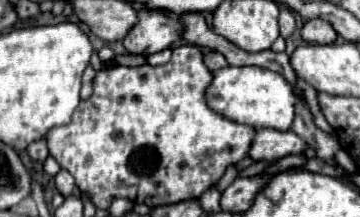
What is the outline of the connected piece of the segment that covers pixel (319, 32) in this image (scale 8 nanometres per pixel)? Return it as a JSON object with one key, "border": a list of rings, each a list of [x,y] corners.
{"border":[[[317,18],[317,20],[309,20],[303,26],[301,38],[309,44],[333,44],[337,40],[337,32],[329,22],[323,22]]]}

